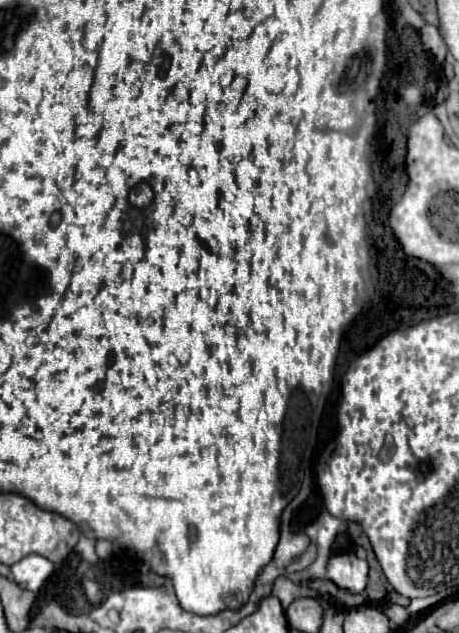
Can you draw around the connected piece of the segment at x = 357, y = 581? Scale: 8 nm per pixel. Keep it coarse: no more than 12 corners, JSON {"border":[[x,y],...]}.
{"border":[[354,553],[334,555],[326,577],[350,593],[362,593],[368,563]]}

